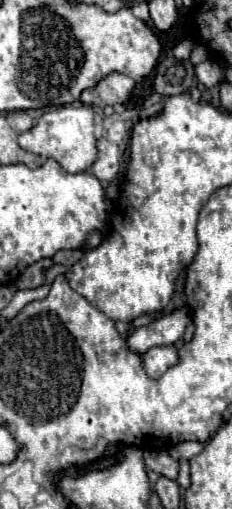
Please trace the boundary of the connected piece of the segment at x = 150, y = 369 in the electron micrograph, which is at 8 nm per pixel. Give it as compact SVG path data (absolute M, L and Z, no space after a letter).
M152 347L142 357L142 365L144 365L148 377L152 377L152 379L162 377L166 373L166 369L176 363L178 363L176 347Z

